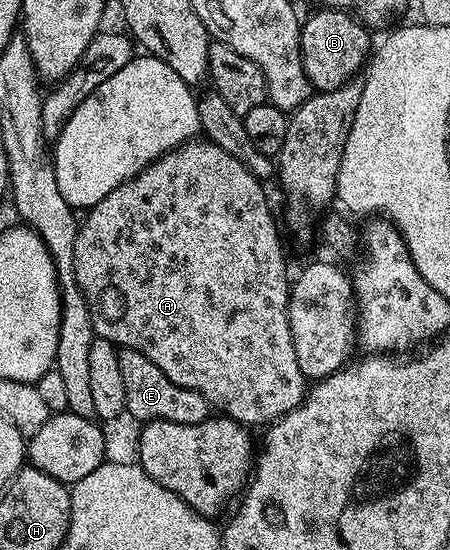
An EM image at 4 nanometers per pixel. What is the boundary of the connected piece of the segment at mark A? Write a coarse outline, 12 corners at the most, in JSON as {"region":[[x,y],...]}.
{"region":[[205,139],[81,218],[94,336],[243,427],[301,405],[266,188]]}

